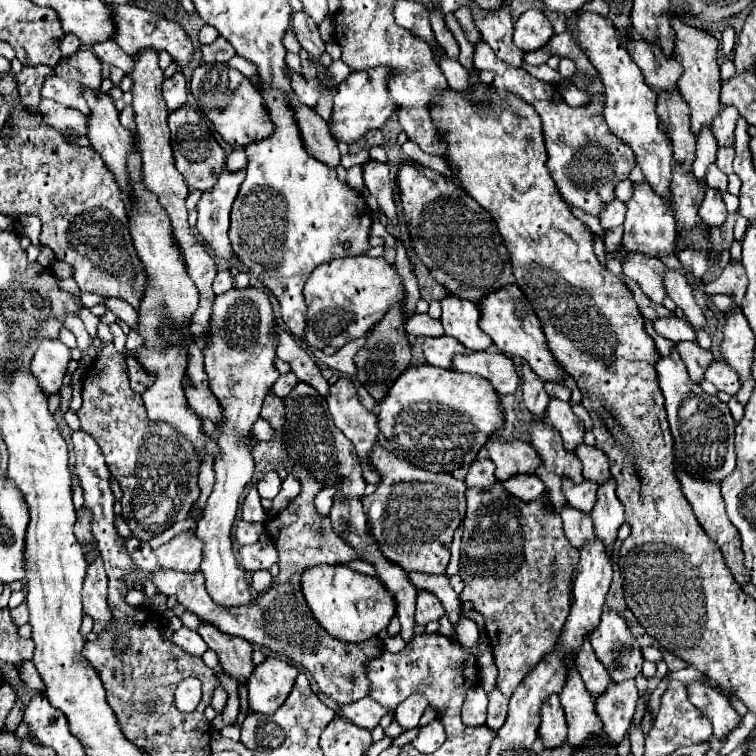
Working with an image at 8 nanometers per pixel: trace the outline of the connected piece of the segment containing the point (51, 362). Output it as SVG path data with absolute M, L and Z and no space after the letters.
M44 339L38 345L38 351L30 363L30 371L38 379L38 385L48 397L58 393L58 389L62 387L68 361L70 361L70 349L58 339L56 341Z

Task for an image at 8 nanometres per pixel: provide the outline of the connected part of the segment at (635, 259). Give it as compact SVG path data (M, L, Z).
M630 253L628 259L624 261L624 275L634 279L654 303L662 303L668 297L664 279L662 279L664 273L666 273L666 267L658 257Z

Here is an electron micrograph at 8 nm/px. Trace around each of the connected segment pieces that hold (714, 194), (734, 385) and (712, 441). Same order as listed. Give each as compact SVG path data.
M714 187L706 189L706 197L700 205L700 219L708 225L708 227L718 227L724 223L726 219L726 205L722 201L722 193Z
M712 361L710 367L704 371L704 379L714 383L718 387L718 391L726 391L728 395L736 395L740 389L740 379L738 379L736 371L732 371L722 361Z
M676 349L670 357L662 357L656 363L660 389L666 397L666 413L670 431L674 437L674 455L676 461L684 467L684 471L694 479L704 479L712 483L720 483L730 471L736 467L734 453L734 427L736 421L726 403L722 403L716 395L704 393L698 383L694 383L686 371Z

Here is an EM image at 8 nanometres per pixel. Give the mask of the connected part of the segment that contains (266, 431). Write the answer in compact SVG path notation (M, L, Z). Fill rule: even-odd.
M258 419L258 421L254 423L252 437L260 439L260 441L268 441L268 439L272 439L272 435L274 435L274 429L272 429L264 419Z

